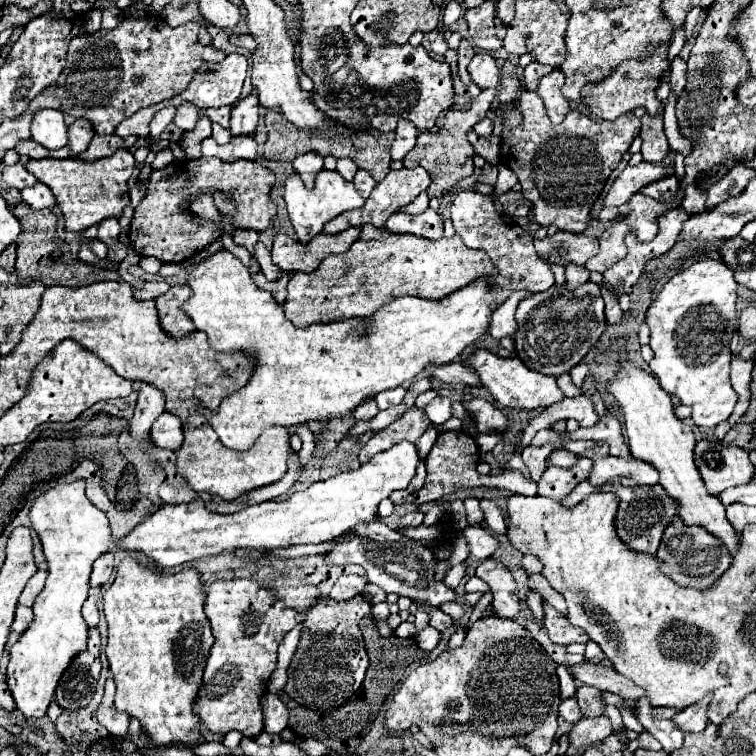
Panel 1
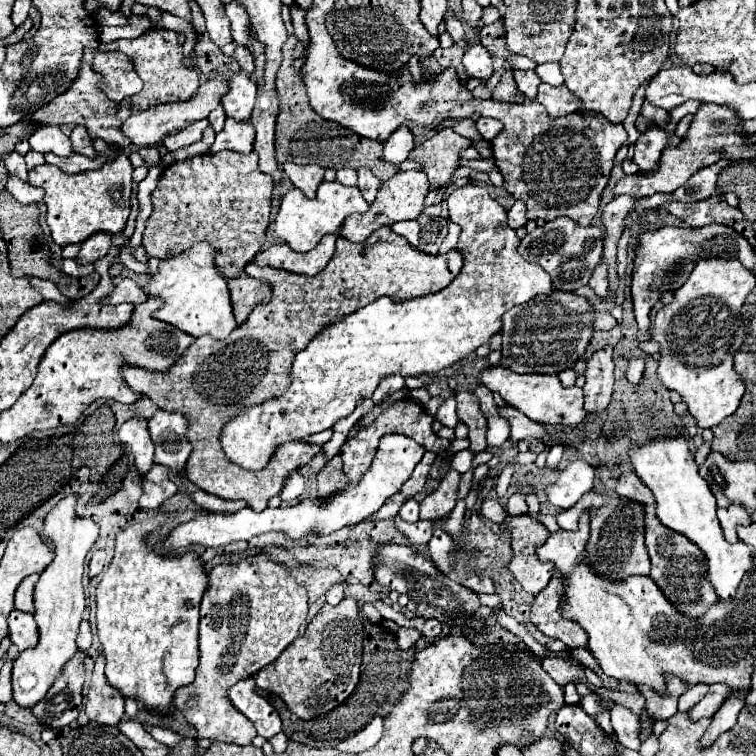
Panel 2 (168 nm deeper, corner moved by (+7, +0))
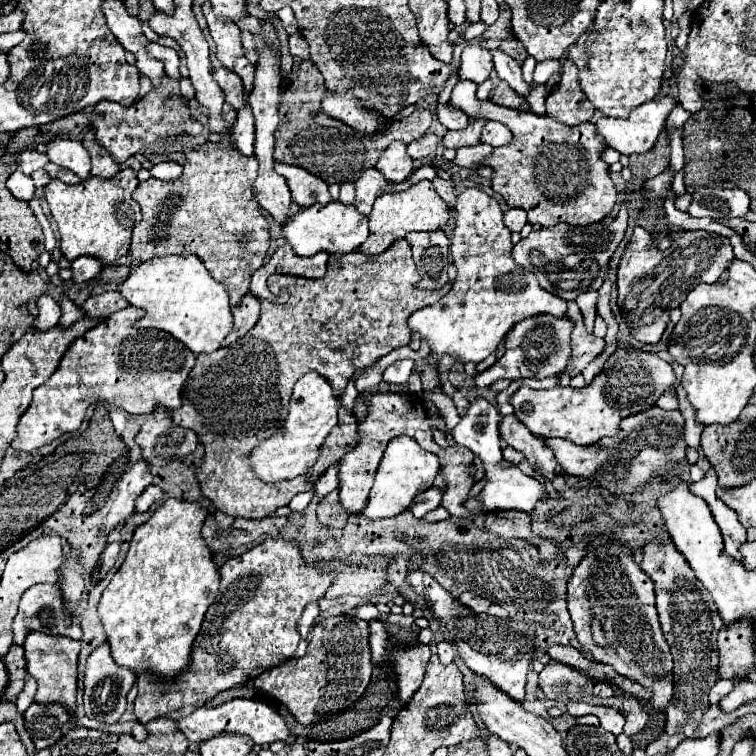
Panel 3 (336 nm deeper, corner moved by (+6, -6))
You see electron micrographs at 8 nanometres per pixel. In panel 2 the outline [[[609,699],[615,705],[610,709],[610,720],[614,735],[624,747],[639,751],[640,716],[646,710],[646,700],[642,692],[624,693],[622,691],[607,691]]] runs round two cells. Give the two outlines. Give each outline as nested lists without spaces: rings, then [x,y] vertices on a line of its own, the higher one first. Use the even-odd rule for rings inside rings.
[[[607,691],[605,693],[609,699],[613,699],[615,704],[627,707],[635,716],[640,717],[644,710],[646,710],[646,700],[642,692],[638,693],[624,693],[622,691]]]
[[[615,704],[610,709],[610,720],[614,735],[624,747],[639,751],[640,743],[640,717],[635,716],[627,707]]]

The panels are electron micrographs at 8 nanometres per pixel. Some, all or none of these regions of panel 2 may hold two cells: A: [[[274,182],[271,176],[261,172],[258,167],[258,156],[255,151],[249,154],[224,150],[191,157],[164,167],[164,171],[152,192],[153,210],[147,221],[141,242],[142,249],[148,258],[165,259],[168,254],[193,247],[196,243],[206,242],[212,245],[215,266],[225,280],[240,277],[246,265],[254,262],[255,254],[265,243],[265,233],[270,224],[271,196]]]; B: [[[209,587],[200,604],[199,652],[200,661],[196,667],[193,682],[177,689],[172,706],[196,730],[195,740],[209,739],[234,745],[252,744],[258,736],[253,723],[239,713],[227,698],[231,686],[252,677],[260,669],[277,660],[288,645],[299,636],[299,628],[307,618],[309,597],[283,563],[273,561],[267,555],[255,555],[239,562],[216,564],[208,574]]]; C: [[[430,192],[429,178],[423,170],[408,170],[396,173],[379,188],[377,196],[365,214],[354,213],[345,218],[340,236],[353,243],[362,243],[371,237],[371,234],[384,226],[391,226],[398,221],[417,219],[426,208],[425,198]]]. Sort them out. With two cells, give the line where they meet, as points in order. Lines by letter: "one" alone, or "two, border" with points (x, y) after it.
A: one
B: one
C: one

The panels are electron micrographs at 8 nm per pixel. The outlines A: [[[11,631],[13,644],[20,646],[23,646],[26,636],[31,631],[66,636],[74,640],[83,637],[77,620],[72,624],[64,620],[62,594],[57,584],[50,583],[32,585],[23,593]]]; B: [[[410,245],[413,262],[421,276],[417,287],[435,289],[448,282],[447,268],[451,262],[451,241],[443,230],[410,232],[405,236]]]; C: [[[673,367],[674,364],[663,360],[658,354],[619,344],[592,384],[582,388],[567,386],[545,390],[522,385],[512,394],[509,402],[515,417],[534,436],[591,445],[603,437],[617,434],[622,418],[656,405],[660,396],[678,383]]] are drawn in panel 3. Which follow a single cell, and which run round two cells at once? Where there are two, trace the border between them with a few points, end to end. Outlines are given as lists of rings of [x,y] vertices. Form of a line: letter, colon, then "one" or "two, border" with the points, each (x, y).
A: one
B: one
C: one

